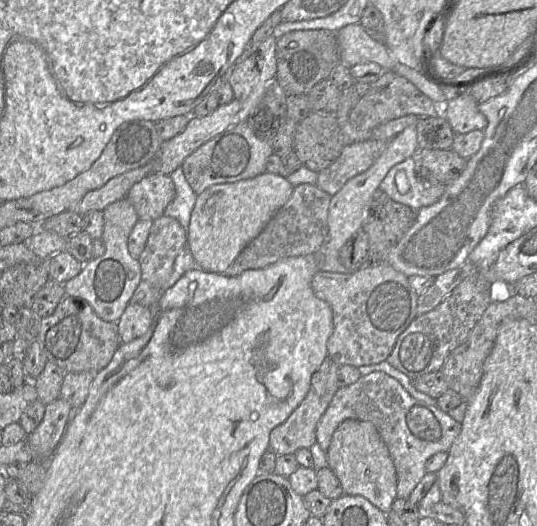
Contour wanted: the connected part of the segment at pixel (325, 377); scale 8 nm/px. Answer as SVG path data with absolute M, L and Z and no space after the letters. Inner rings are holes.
M326 357L319 369L313 373L310 381L310 388L299 406L281 424L276 426L269 435L269 450L278 456L294 454L301 448L309 449L316 440L316 426L327 407L329 406L334 394L338 390L337 373L339 364L330 357Z

